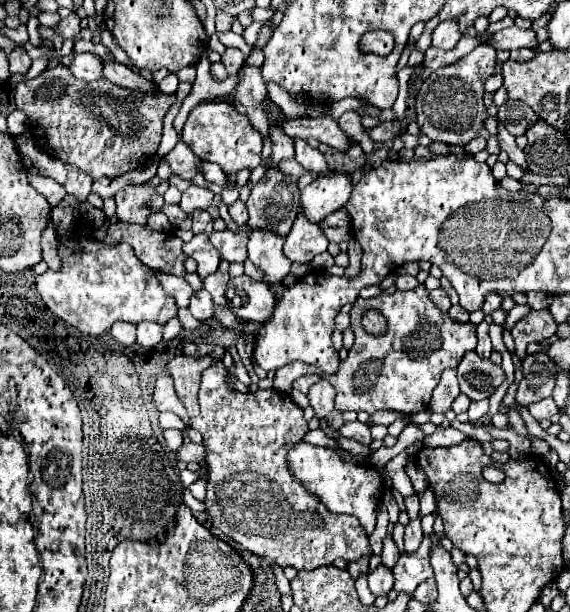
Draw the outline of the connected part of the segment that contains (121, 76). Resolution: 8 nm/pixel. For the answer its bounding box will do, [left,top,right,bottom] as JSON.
[101,57,157,93]

